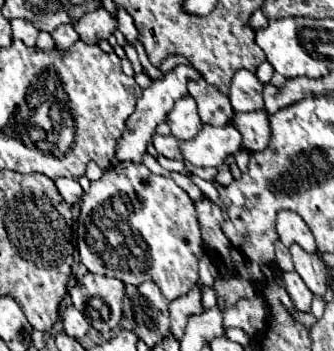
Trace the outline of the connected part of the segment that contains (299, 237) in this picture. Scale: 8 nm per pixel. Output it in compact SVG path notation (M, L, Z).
M279 211L277 219L275 219L275 229L279 233L279 241L289 247L291 243L301 245L301 249L305 249L307 253L315 253L315 239L309 231L309 227L303 223L303 219L293 213L293 211Z

